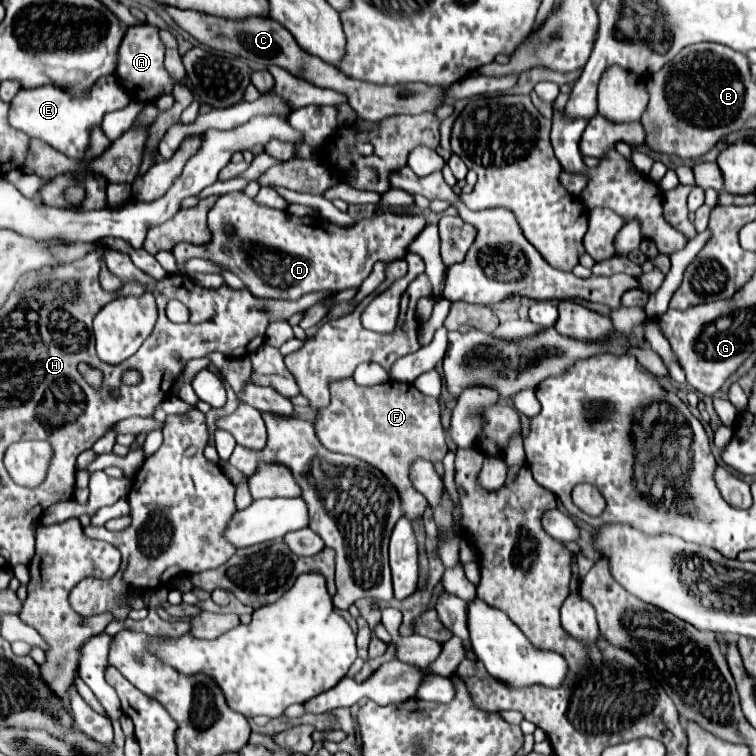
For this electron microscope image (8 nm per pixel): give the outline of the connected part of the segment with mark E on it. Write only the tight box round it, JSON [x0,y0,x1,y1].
[8,74,130,160]

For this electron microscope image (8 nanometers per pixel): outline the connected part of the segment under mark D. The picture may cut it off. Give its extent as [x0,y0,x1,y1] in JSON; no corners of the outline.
[172,192,426,300]

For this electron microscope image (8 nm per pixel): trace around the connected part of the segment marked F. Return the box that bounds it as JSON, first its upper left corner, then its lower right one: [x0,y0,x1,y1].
[316,378,446,520]

